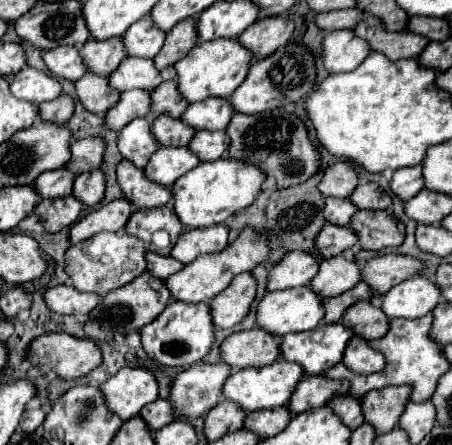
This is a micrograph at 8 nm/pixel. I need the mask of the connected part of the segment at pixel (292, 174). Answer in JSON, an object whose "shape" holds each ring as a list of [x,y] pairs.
{"shape":[[[274,109],[260,115],[234,113],[230,125],[226,127],[226,133],[230,137],[228,159],[244,161],[248,165],[256,165],[258,169],[264,169],[264,175],[276,179],[276,185],[280,189],[304,183],[318,171],[320,153],[310,143],[304,123],[290,111]]]}

